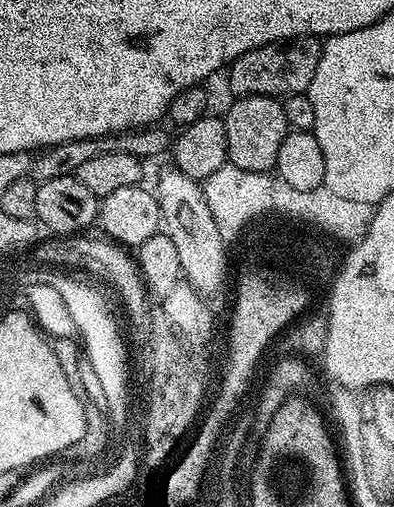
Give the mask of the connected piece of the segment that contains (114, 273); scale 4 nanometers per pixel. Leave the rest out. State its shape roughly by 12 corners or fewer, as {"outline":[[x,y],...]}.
{"outline":[[57,234],[32,249],[52,269],[117,286],[136,332],[149,324],[141,270],[104,235]]}

